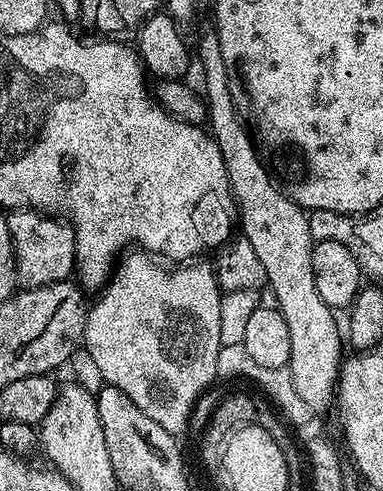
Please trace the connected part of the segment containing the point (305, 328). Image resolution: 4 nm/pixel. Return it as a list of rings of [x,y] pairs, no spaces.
[[[209,28],[202,32],[197,48],[195,44],[195,58],[196,61],[197,58],[201,61],[201,74],[205,77],[203,97],[208,106],[207,130],[213,135],[215,144],[223,156],[223,164],[229,181],[228,193],[233,194],[234,200],[237,201],[237,214],[241,217],[240,233],[249,241],[251,248],[255,248],[255,256],[259,256],[259,264],[263,264],[265,282],[270,292],[273,293],[272,301],[283,316],[283,320],[287,320],[287,332],[291,336],[291,356],[288,368],[293,381],[293,391],[301,398],[303,406],[309,410],[310,408],[325,410],[328,406],[330,409],[335,402],[337,378],[341,375],[343,330],[342,327],[341,330],[337,327],[337,318],[333,315],[336,314],[334,307],[328,306],[323,296],[319,296],[319,288],[315,288],[315,272],[311,268],[311,256],[315,243],[311,236],[308,213],[302,210],[282,187],[280,190],[273,183],[268,168],[261,163],[261,158],[257,155],[258,143],[255,138],[255,143],[253,143],[253,138],[249,135],[250,127],[247,122],[247,127],[245,127],[244,120],[237,115],[237,102],[233,99],[235,90],[229,80],[227,64],[223,60],[223,48],[219,44],[216,29]]]

